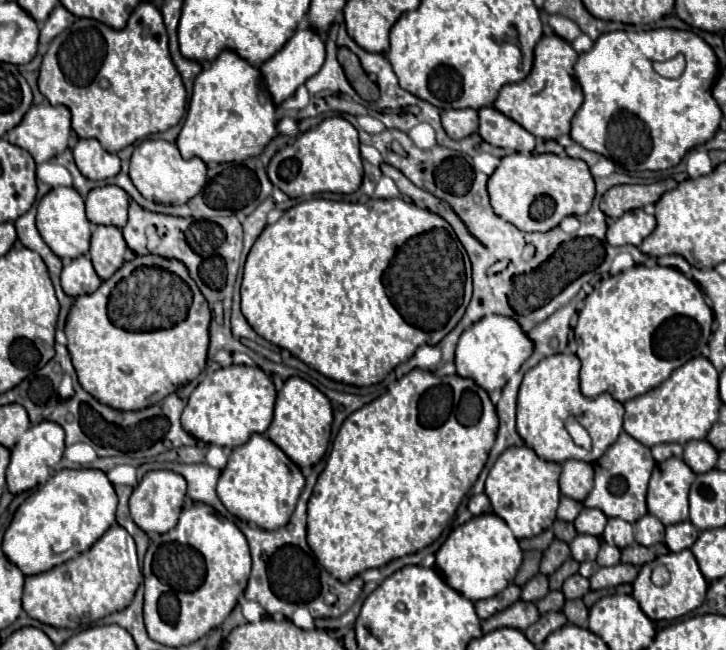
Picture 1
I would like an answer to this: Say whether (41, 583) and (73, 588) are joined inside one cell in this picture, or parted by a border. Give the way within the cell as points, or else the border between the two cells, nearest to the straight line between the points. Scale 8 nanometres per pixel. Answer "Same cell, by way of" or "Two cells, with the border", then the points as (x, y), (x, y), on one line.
Same cell, by way of (57, 584)

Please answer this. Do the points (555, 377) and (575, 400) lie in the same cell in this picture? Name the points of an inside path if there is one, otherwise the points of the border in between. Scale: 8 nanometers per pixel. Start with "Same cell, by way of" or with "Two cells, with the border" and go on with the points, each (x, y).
Same cell, by way of (570, 387), (574, 399)

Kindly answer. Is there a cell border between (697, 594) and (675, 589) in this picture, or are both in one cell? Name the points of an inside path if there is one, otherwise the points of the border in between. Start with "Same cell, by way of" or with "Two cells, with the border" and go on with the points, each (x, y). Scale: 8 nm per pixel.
Same cell, by way of (681, 605)

